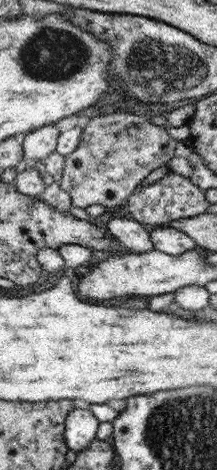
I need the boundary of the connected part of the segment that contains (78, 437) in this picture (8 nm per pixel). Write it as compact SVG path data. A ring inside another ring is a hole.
M76 406L66 418L66 441L75 453L87 449L96 439L99 421L83 406Z

